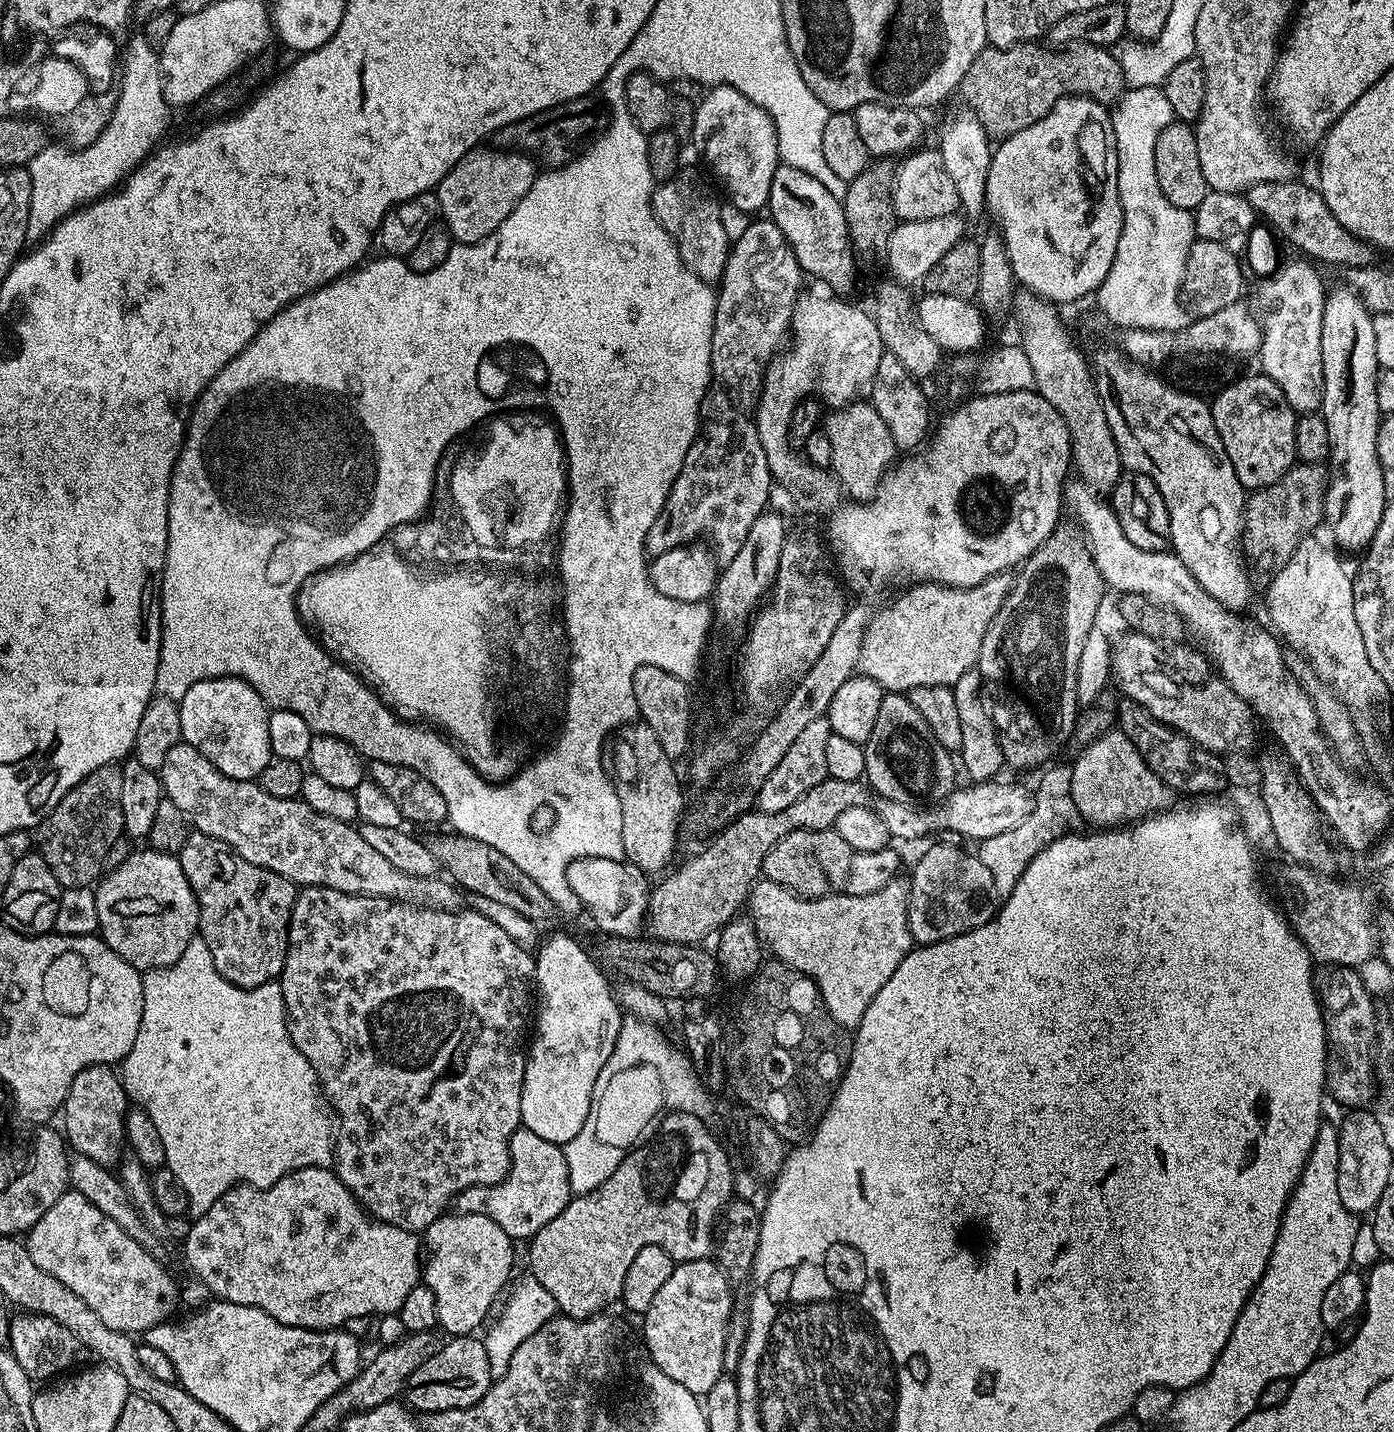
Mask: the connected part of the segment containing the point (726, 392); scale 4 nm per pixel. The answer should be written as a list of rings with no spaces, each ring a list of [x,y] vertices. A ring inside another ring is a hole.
[[[753,219],[746,234],[731,245],[724,275],[718,281],[714,332],[710,342],[712,381],[700,410],[700,430],[686,454],[686,462],[682,462],[682,470],[678,470],[678,478],[674,478],[674,486],[670,486],[670,494],[658,518],[654,518],[654,526],[650,526],[644,535],[644,551],[652,558],[666,554],[666,550],[708,538],[704,536],[712,536],[710,544],[717,565],[734,562],[734,554],[738,554],[742,542],[746,542],[754,518],[769,507],[768,495],[774,489],[774,481],[770,466],[766,466],[766,450],[762,450],[762,442],[758,442],[756,401],[760,399],[765,367],[776,359],[789,339],[792,308],[805,287],[806,274],[800,268],[798,258],[794,258],[794,250],[786,242],[782,230],[778,230],[772,219],[763,219]]]

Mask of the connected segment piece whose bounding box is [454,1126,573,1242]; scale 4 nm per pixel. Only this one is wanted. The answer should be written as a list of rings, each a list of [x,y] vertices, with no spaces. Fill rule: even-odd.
[[[521,1126],[510,1138],[510,1166],[506,1178],[497,1184],[476,1184],[462,1190],[456,1195],[454,1208],[457,1213],[489,1216],[513,1241],[520,1242],[538,1234],[550,1218],[558,1218],[571,1199],[572,1187],[563,1147],[546,1142],[546,1138],[538,1138],[538,1134]]]

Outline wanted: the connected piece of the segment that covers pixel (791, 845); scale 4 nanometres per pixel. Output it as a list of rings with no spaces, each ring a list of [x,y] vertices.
[[[799,828],[790,834],[786,834],[766,854],[762,869],[763,879],[772,880],[784,888],[790,889],[805,900],[817,900],[819,896],[830,896],[839,893],[846,882],[846,874],[850,874],[850,858],[853,851],[850,846],[846,846],[846,841],[836,832],[835,828],[826,830],[806,830]]]

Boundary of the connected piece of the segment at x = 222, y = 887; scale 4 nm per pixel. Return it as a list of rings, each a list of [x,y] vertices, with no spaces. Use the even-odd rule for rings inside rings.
[[[198,831],[189,835],[186,846],[178,855],[200,907],[199,935],[203,936],[206,946],[210,946],[210,954],[214,958],[218,974],[222,974],[239,988],[257,988],[273,983],[286,962],[288,927],[296,905],[297,885],[282,878],[282,874],[274,874],[274,870],[266,870],[262,866],[254,866],[254,862],[246,862],[246,858],[239,856],[226,842]]]

